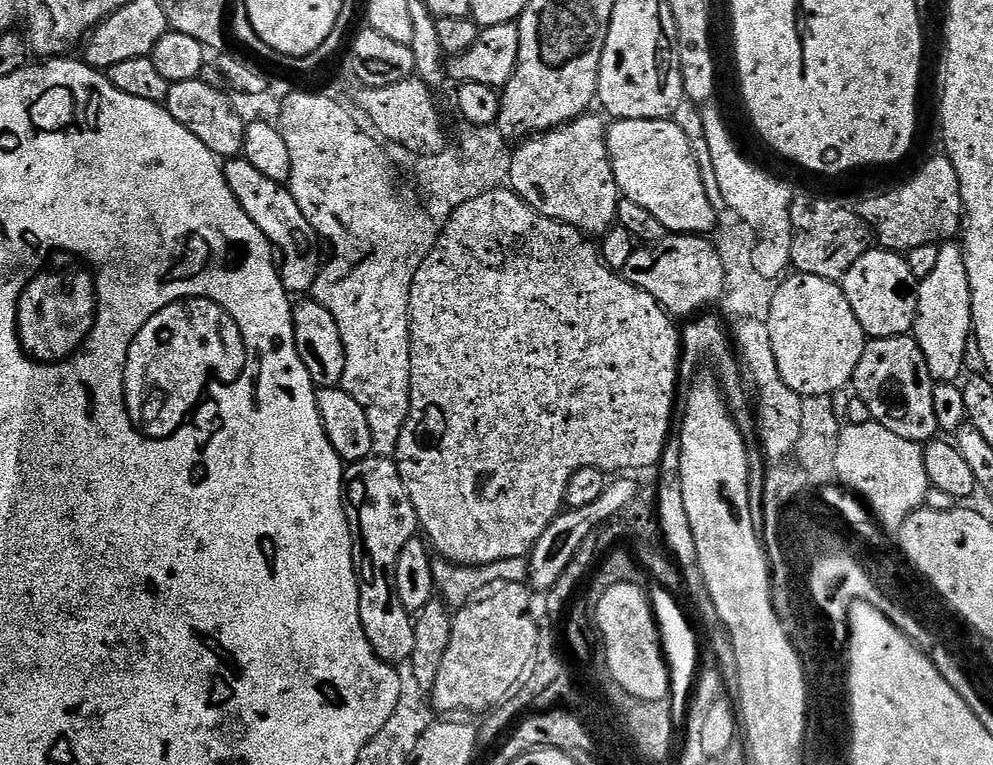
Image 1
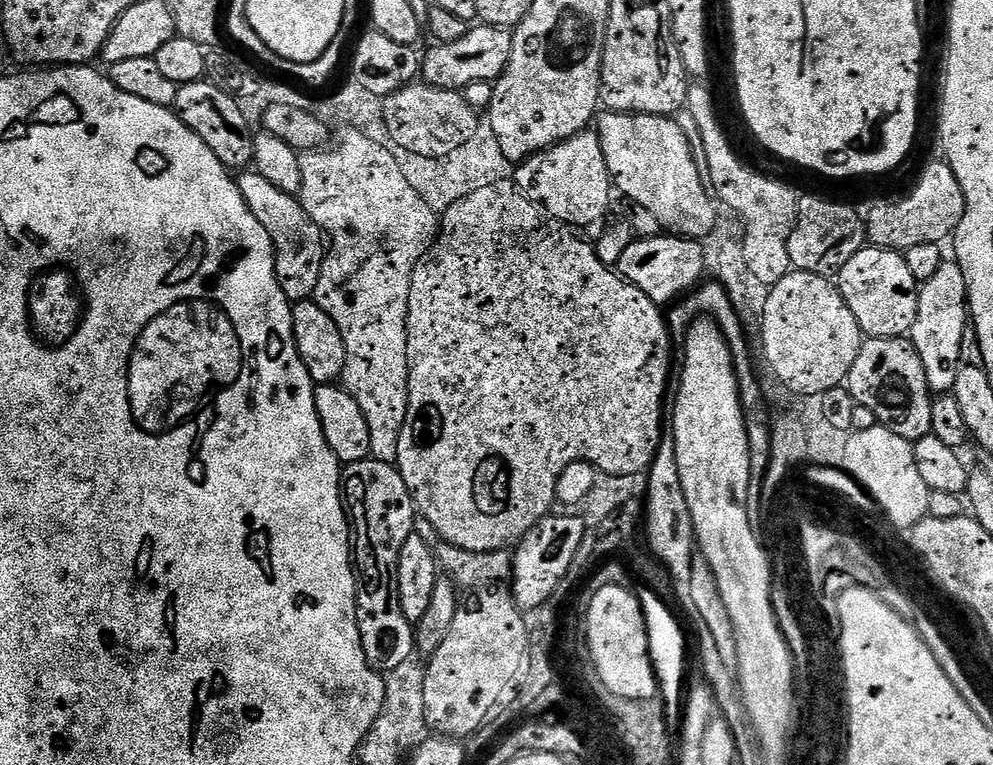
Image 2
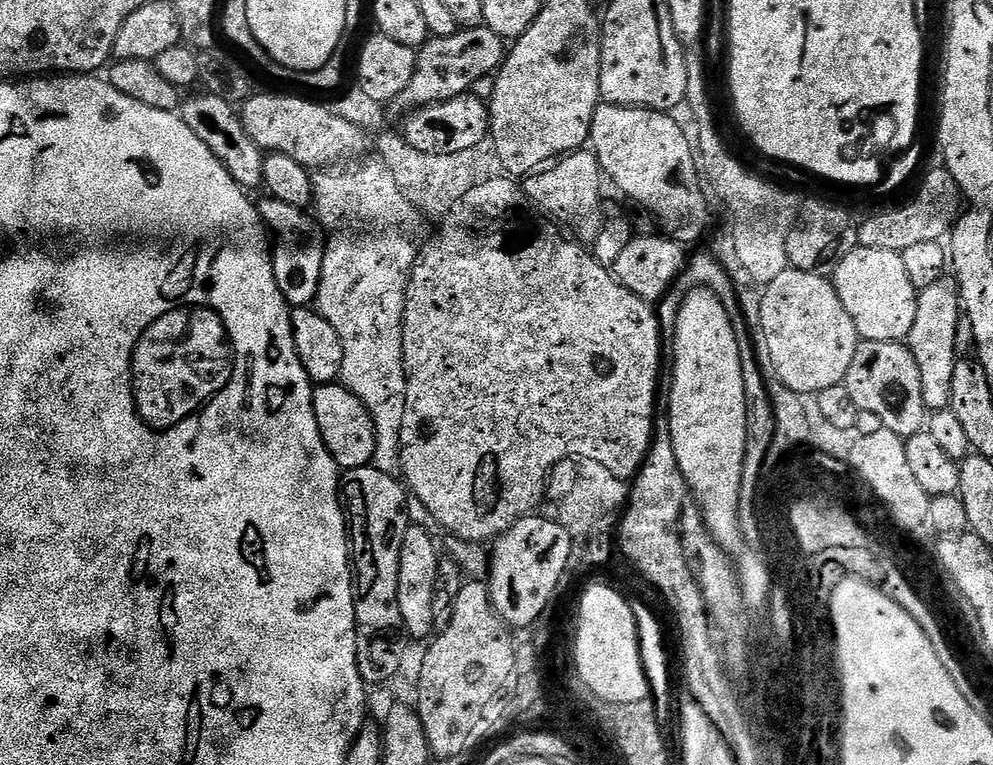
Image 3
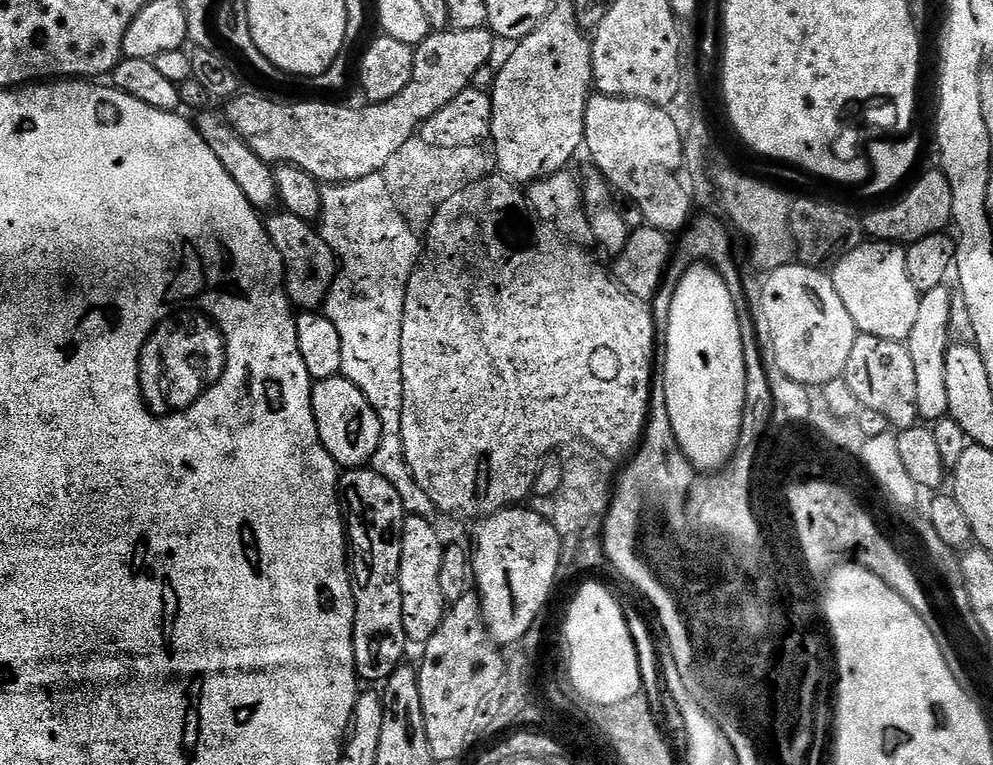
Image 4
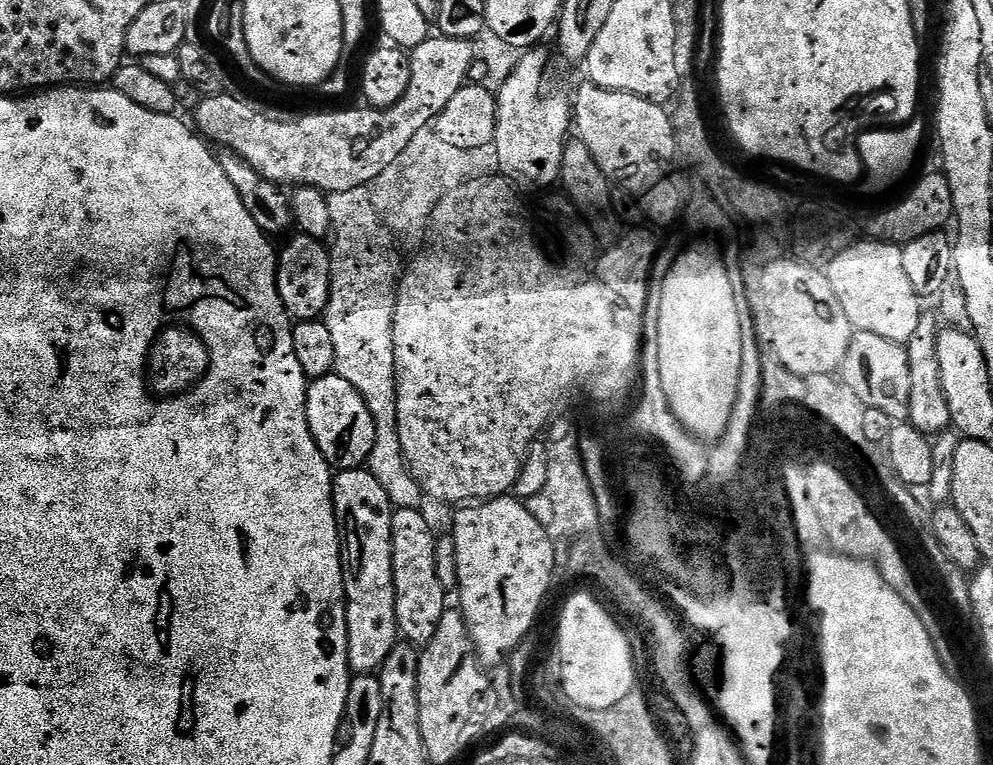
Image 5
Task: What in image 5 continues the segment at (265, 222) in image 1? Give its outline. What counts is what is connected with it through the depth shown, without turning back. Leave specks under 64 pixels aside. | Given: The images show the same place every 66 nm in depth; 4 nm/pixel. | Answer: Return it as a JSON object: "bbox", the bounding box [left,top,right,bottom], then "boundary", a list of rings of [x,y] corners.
{"bbox":[276,234,332,321],"boundary":[[[303,234],[289,235],[284,248],[279,249],[276,266],[278,294],[293,321],[319,320],[324,315],[332,285],[332,253],[324,240],[315,240]]]}

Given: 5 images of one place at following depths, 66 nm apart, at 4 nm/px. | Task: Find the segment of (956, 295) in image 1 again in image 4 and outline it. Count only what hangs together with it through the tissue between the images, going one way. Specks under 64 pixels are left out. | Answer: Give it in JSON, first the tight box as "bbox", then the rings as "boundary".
{"bbox":[906,287,953,422],"boundary":[[[947,287],[923,293],[918,306],[914,330],[910,330],[906,347],[914,358],[914,379],[918,381],[918,414],[924,422],[935,422],[948,415],[950,397],[946,394],[946,354],[953,343],[952,296]]]}

